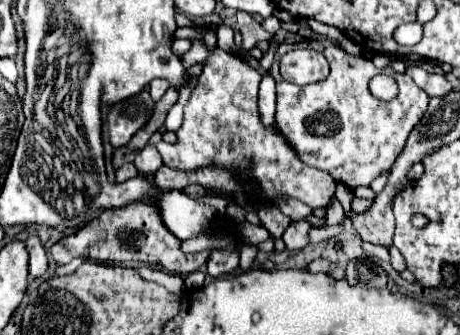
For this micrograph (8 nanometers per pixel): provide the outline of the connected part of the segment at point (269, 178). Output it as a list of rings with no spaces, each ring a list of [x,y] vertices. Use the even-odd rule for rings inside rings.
[[[215,49],[203,63],[197,87],[191,91],[185,105],[183,125],[175,133],[177,143],[157,145],[163,163],[175,169],[201,169],[213,165],[231,171],[243,183],[255,185],[257,199],[263,203],[277,203],[289,197],[309,205],[311,209],[327,207],[333,199],[333,177],[303,165],[287,145],[285,137],[281,137],[281,131],[275,129],[275,125],[263,125],[257,105],[259,83],[261,73],[247,61],[235,53]],[[169,157],[189,157],[191,163],[187,163],[187,159],[171,161]]]

